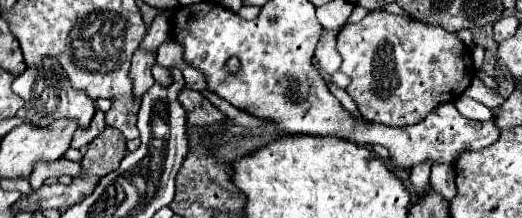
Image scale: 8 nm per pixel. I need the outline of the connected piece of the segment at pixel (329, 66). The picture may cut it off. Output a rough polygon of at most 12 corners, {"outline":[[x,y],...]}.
{"outline":[[325,29],[315,59],[325,75],[341,67],[335,49],[337,31]]}

